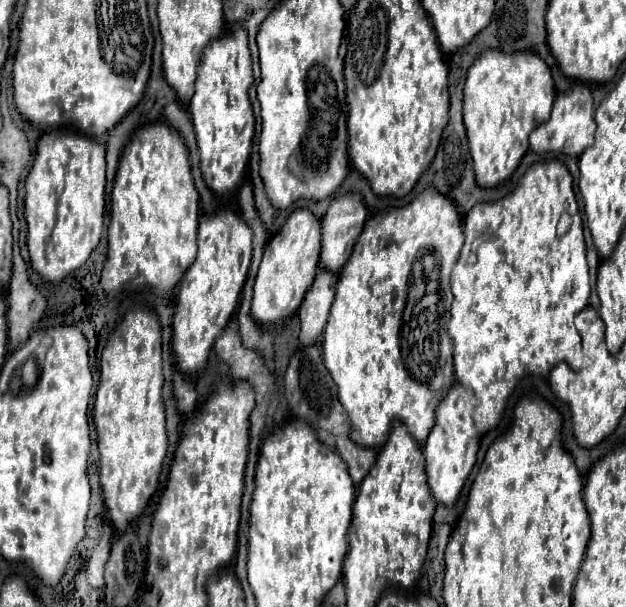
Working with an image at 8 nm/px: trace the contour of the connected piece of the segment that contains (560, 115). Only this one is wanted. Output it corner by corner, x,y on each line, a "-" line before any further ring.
576,85
566,93
560,93
554,101
554,109
548,121
540,123
532,133
530,133
530,149
536,153
546,153
546,151
556,151
556,153
566,153
566,155
582,155
586,147
594,143
594,99
592,91
586,85

